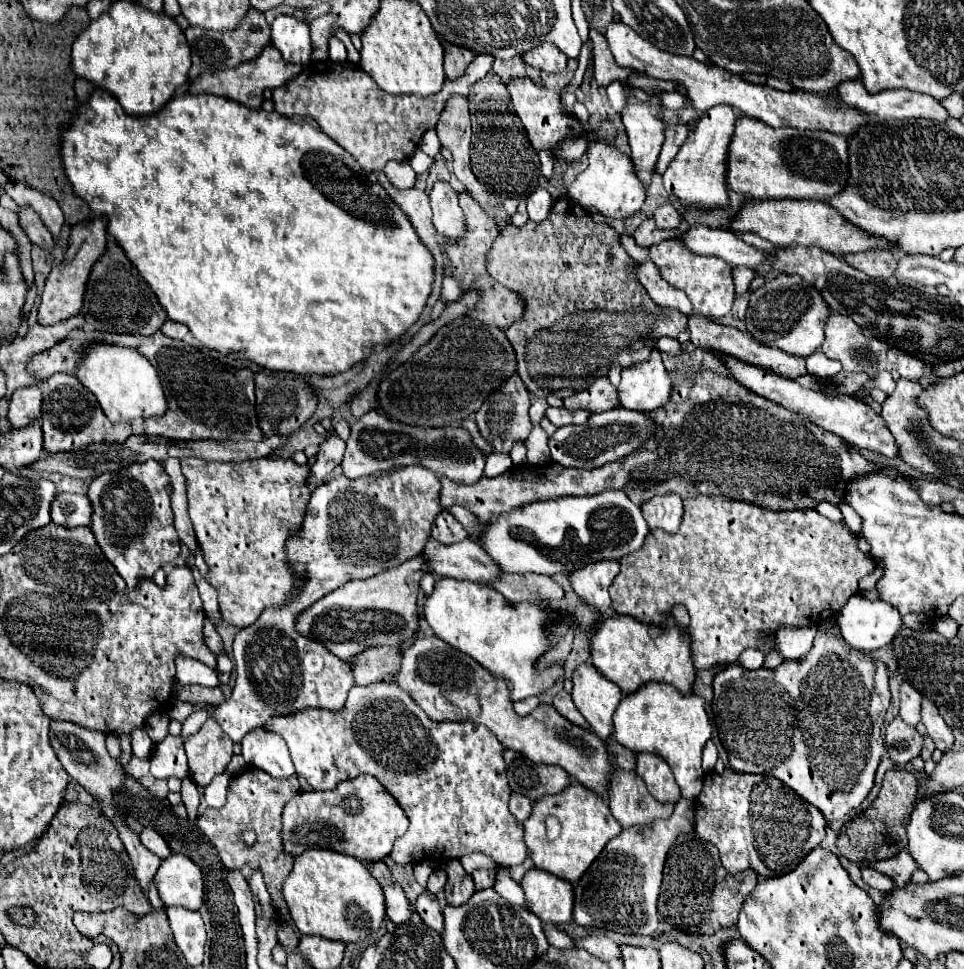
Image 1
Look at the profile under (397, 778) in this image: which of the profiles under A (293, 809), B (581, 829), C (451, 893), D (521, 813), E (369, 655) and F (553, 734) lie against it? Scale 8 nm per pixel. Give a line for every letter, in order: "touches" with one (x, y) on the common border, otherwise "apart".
A: touches (386, 790)
B: touches (523, 840)
C: touches (449, 859)
D: touches (511, 812)
E: touches (373, 682)
F: touches (447, 720)

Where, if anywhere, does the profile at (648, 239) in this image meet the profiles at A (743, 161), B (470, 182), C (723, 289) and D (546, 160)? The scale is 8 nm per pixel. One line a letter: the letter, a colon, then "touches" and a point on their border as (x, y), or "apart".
A: apart
B: apart
C: touches (662, 241)
D: apart

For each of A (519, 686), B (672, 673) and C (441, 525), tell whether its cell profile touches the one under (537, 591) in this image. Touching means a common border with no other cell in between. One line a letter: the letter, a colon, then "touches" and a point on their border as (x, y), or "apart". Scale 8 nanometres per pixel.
A: touches (519, 600)
B: apart
C: apart

